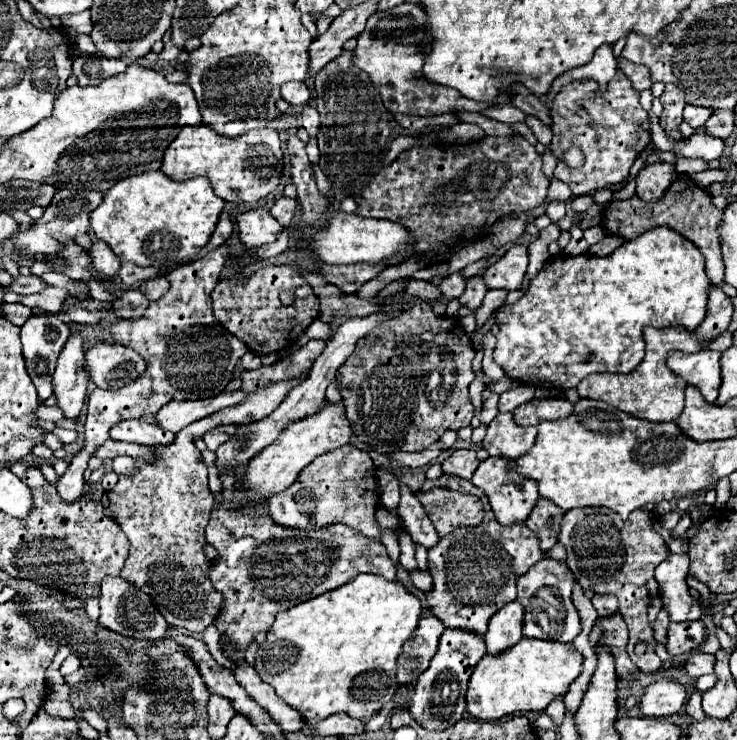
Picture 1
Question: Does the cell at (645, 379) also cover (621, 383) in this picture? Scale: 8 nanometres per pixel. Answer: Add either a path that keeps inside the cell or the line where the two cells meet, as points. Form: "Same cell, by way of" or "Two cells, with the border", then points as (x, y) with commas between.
Same cell, by way of (633, 381)

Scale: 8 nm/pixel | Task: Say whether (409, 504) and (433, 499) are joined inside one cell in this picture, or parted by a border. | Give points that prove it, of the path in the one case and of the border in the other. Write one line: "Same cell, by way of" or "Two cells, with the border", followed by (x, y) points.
Two cells, with the border (418, 498), (420, 499), (420, 502), (422, 503), (424, 510), (428, 513), (428, 518), (430, 518), (432, 524), (436, 527), (437, 533), (441, 537)

